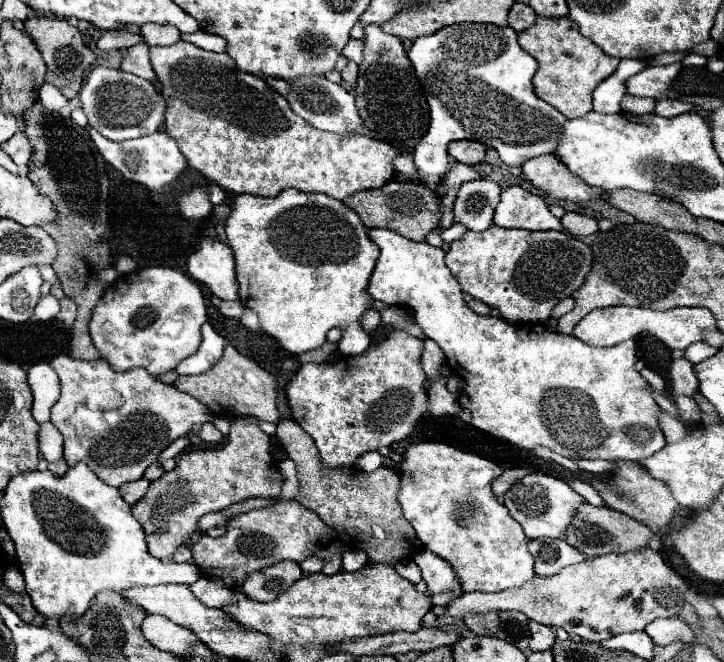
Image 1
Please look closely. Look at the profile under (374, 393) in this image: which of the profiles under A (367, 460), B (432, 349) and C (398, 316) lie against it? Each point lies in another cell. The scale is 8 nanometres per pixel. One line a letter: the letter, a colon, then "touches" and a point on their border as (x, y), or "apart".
A: touches (364, 453)
B: touches (420, 362)
C: touches (408, 333)

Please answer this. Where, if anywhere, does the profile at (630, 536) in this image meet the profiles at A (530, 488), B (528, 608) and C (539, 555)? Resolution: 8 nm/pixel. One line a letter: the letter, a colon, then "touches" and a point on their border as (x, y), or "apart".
A: touches (572, 518)
B: touches (617, 552)
C: touches (575, 547)

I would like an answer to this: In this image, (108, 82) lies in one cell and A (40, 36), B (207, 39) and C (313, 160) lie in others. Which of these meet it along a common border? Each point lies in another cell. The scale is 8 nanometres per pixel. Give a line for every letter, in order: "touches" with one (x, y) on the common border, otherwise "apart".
A: touches (84, 79)
B: apart
C: touches (166, 104)

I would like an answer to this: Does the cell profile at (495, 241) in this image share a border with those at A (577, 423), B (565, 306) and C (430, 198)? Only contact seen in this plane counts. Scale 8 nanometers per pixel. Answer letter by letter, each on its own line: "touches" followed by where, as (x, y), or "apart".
A: touches (452, 274)
B: touches (558, 302)
C: apart

